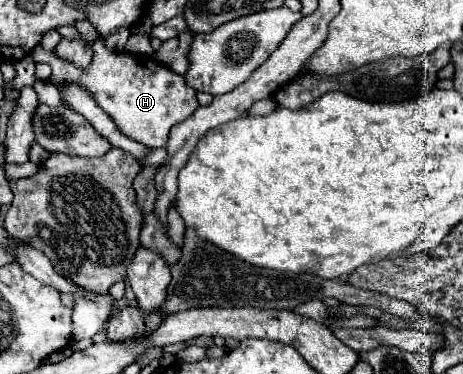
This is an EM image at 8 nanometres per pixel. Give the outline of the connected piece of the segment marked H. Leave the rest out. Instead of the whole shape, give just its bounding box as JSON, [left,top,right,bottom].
[30,38,200,148]

